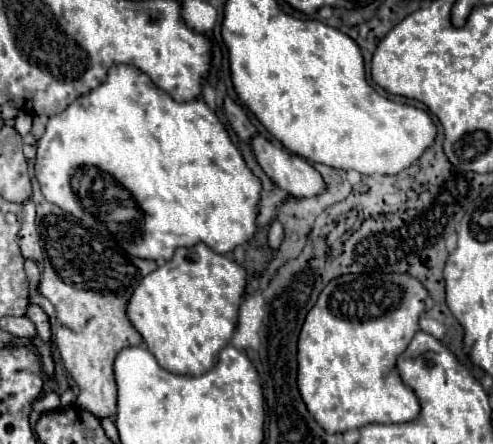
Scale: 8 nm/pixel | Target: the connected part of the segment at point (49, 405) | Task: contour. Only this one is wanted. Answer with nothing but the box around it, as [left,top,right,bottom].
[29,391,61,426]

